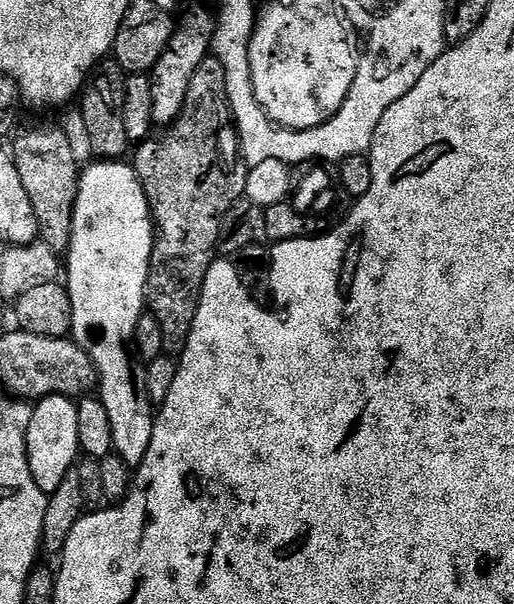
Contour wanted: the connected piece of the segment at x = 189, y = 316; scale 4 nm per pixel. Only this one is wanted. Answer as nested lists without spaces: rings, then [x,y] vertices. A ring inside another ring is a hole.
[[[213,54],[200,62],[200,70],[196,70],[192,86],[188,86],[184,108],[173,124],[163,132],[166,132],[163,136],[155,135],[141,141],[133,149],[132,163],[134,173],[142,183],[146,201],[150,203],[150,215],[154,221],[154,253],[150,259],[150,277],[146,283],[148,312],[156,318],[156,322],[160,322],[164,334],[163,349],[170,354],[180,354],[186,348],[192,322],[196,318],[206,271],[216,259],[222,216],[228,214],[237,200],[243,199],[246,187],[238,130],[234,127],[228,102],[228,78],[224,74],[224,66]]]

